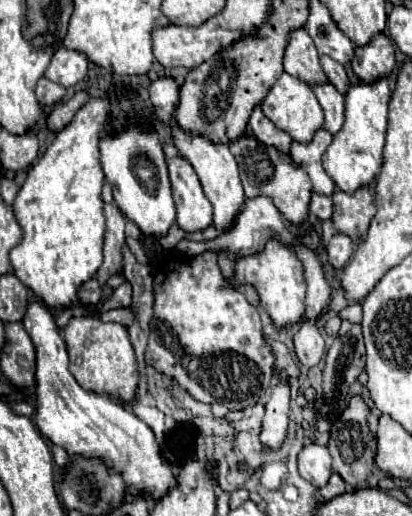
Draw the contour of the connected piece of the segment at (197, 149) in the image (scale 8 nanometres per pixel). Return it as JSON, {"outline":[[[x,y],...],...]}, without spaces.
{"outline":[[[179,126],[173,128],[171,138],[173,138],[173,144],[177,146],[179,154],[185,156],[191,162],[191,166],[195,168],[195,172],[197,172],[197,176],[201,180],[203,192],[205,192],[207,200],[213,204],[215,228],[219,232],[227,230],[231,226],[231,222],[235,220],[237,212],[241,210],[243,202],[245,202],[243,186],[241,186],[241,180],[239,180],[239,168],[237,168],[237,162],[235,162],[233,154],[229,152],[229,146],[227,144],[213,144],[207,136],[193,134],[193,132],[183,130]]]}

